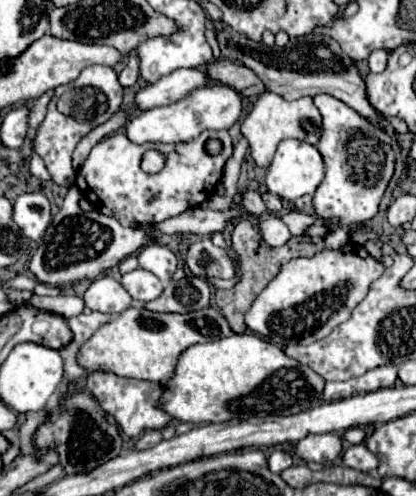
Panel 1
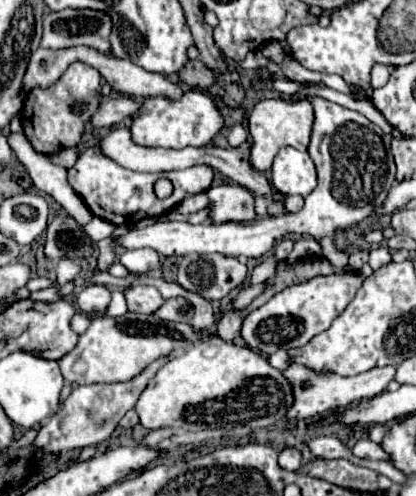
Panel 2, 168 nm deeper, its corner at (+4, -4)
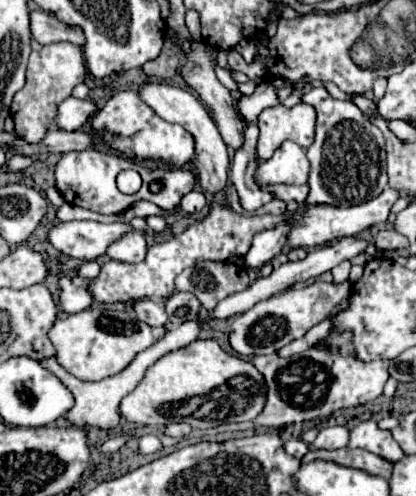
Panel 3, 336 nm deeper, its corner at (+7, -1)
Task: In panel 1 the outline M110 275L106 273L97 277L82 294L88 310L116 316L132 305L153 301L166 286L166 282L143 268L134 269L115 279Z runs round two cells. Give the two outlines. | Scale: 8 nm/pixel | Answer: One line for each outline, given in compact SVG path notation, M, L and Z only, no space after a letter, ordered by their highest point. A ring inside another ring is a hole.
M143 268L129 271L119 275L118 278L135 304L143 305L148 301L153 301L161 295L166 286L166 282L161 281L151 271L146 271Z
M111 273L102 274L90 282L82 297L88 310L116 316L135 305L135 302L123 288L119 278L113 279L110 275Z

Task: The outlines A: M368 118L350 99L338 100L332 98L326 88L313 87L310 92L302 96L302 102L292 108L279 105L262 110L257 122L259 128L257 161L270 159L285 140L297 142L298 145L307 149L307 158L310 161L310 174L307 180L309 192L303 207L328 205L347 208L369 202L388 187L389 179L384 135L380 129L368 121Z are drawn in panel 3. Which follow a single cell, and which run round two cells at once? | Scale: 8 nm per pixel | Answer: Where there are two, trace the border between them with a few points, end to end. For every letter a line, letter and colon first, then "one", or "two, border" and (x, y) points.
A: two, border (302, 102), (304, 101), (310, 105), (316, 114), (314, 136), (312, 142), (306, 148)

